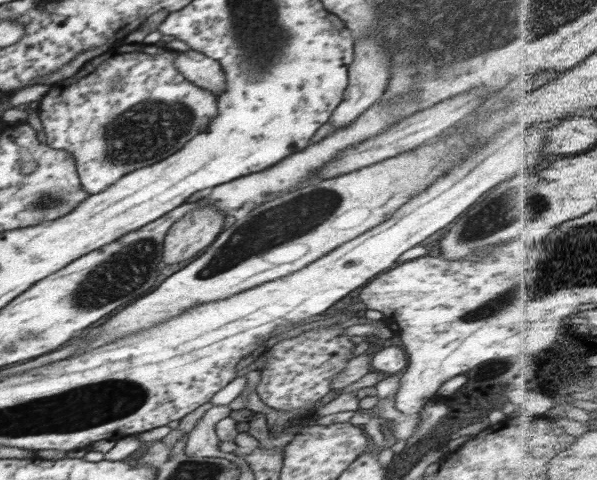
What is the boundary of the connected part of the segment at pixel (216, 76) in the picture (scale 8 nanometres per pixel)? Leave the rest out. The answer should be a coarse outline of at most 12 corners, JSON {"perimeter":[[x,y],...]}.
{"perimeter":[[196,50],[174,65],[188,81],[217,97],[225,92],[218,61]]}

